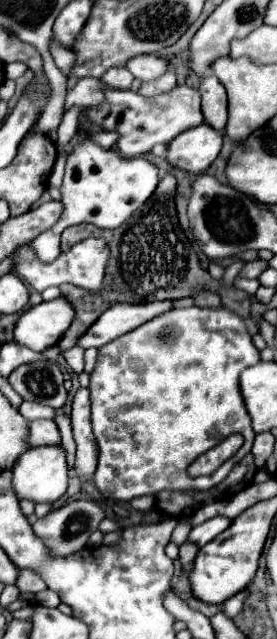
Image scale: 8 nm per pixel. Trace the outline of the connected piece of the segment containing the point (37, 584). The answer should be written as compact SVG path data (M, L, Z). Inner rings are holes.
M19 570L17 588L21 592L33 592L33 594L37 594L37 592L45 590L47 586L45 586L45 582L35 572L31 572L31 570Z

